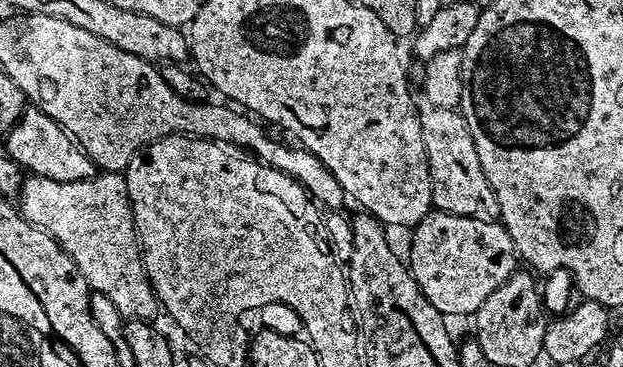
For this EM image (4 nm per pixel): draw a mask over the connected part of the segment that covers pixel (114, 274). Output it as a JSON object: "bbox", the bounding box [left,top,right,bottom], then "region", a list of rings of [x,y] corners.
{"bbox":[19,172,159,322],"region":[[[98,172],[97,176],[79,183],[59,183],[55,179],[26,176],[21,185],[19,212],[21,218],[39,231],[51,235],[63,247],[67,255],[79,267],[83,279],[94,294],[102,293],[113,304],[115,312],[125,321],[156,322],[159,302],[149,278],[145,276],[143,254],[137,243],[135,215],[129,202],[129,183],[121,173]]]}

